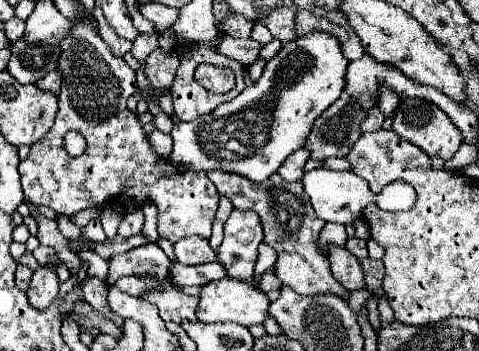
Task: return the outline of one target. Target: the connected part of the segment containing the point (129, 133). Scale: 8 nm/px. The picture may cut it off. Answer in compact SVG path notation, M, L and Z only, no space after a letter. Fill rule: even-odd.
M92 21L74 23L72 35L66 37L60 45L62 55L58 61L58 69L62 71L62 89L58 95L58 113L54 127L40 139L38 145L30 147L28 157L22 159L18 165L24 197L36 205L46 205L66 217L72 217L88 207L102 207L108 201L144 203L150 199L158 207L158 233L162 237L172 243L188 235L200 235L204 239L210 239L220 195L216 193L216 187L204 171L178 171L166 159L152 151L148 137L142 131L142 125L136 121L136 115L126 109L128 97L138 89L136 73L124 63L124 59L118 59L110 53L108 45L102 41ZM68 131L76 131L86 139L86 151L80 157L70 157L64 147L64 135Z

